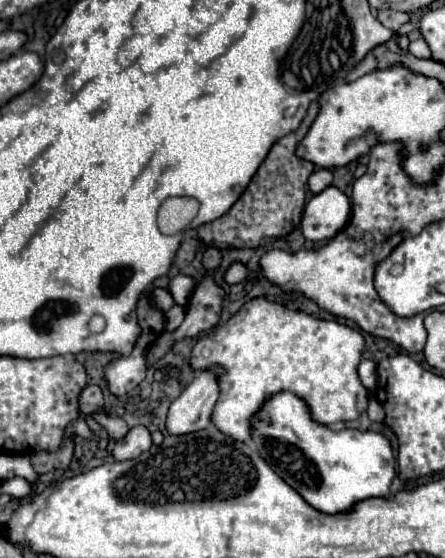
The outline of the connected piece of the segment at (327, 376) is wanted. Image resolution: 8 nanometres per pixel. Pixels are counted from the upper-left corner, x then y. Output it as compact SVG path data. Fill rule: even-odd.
M255 297L227 323L207 335L207 349L205 335L197 341L191 367L209 369L223 365L227 369L227 373L219 377L221 395L211 419L221 433L245 441L249 437L251 415L255 415L267 395L277 391L291 391L305 399L313 419L323 425L357 419L369 403L367 389L357 375L363 349L363 335L349 325L321 321L303 311L289 311L265 297Z

